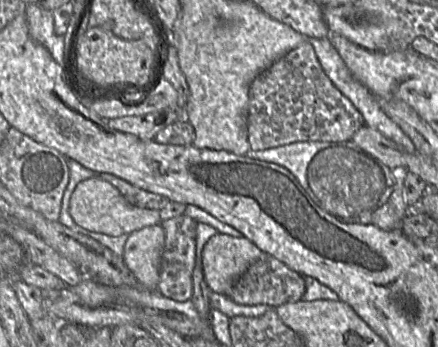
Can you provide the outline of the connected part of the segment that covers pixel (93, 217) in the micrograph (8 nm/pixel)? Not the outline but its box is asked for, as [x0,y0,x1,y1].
[69,177,161,236]

